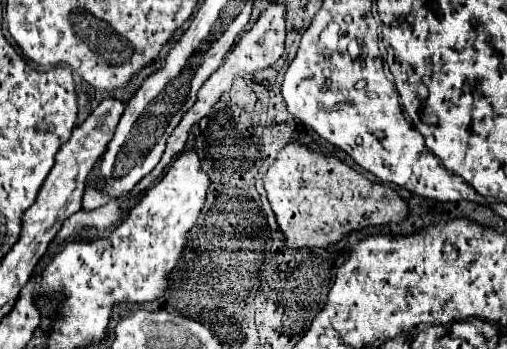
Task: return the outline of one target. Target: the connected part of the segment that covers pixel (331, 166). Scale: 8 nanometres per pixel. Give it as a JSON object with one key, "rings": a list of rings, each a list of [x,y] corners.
{"rings":[[[298,141],[278,153],[262,183],[288,249],[330,249],[350,231],[402,223],[408,217],[408,203],[394,189],[372,183],[338,157],[316,153]]]}

